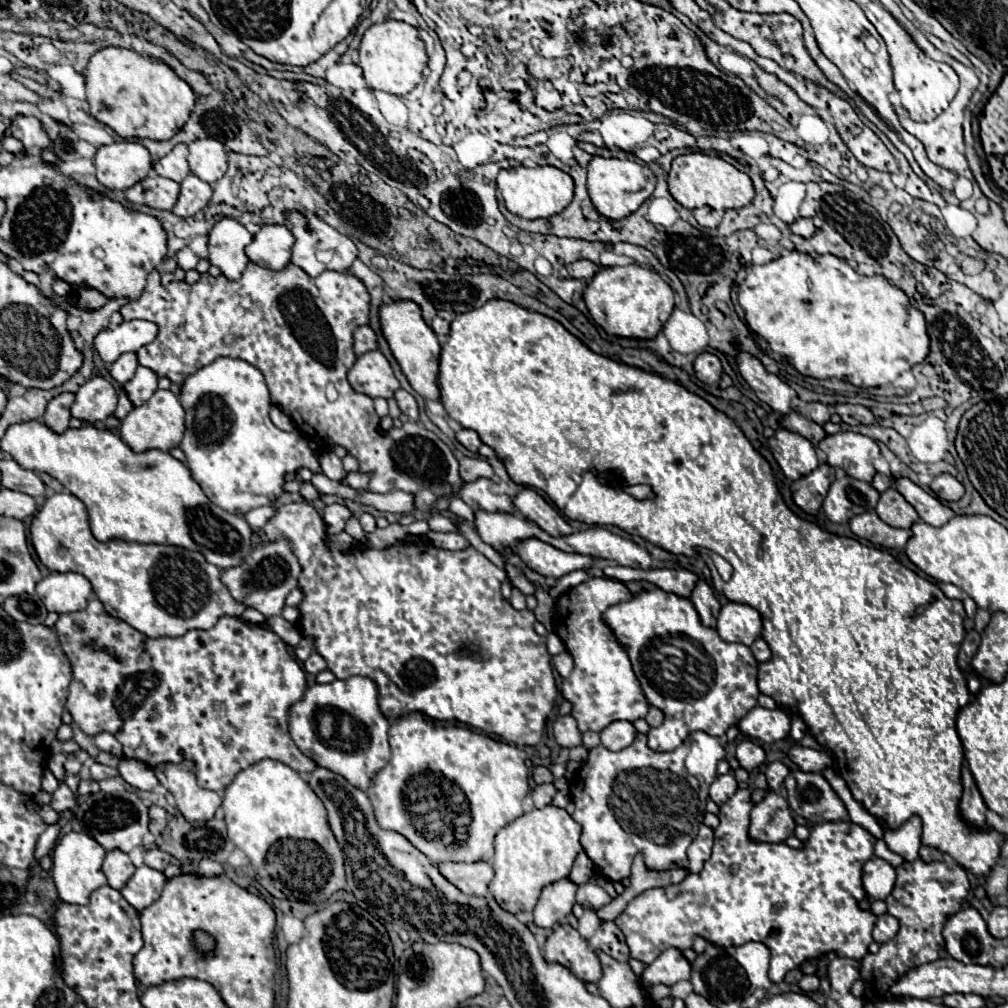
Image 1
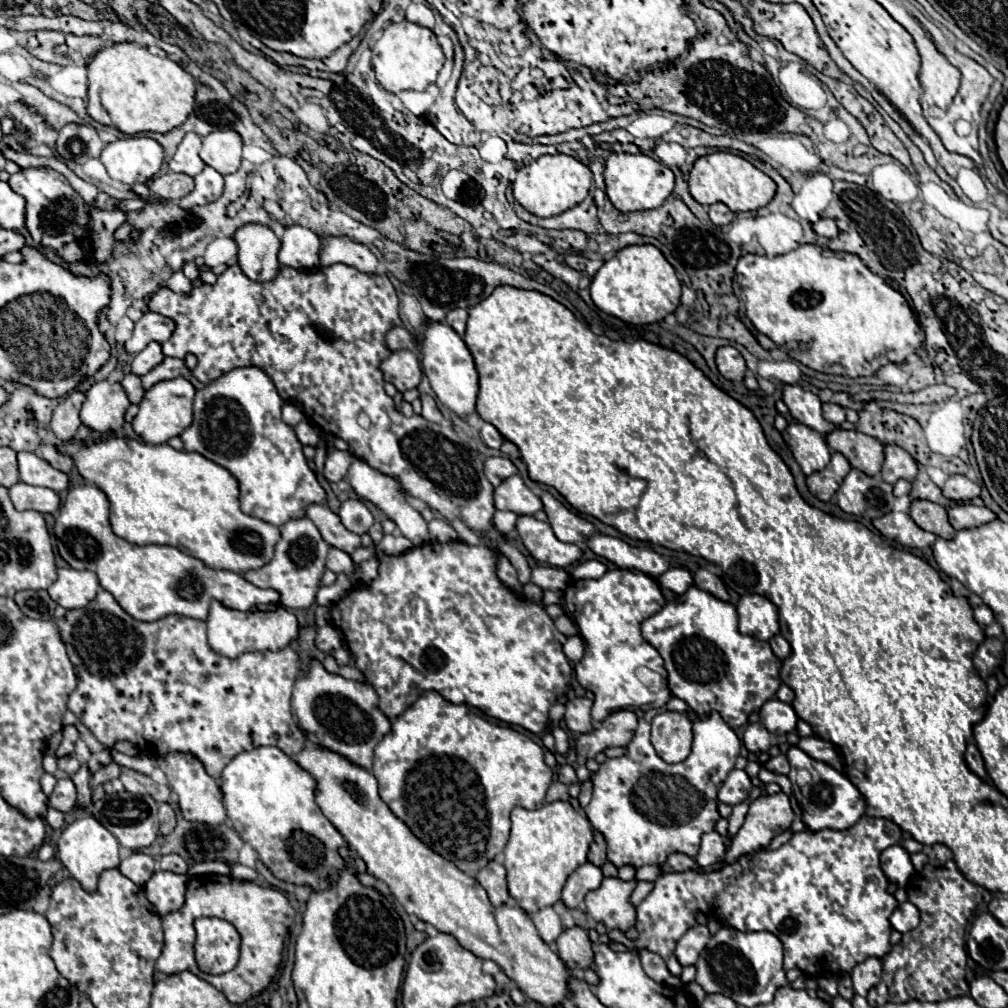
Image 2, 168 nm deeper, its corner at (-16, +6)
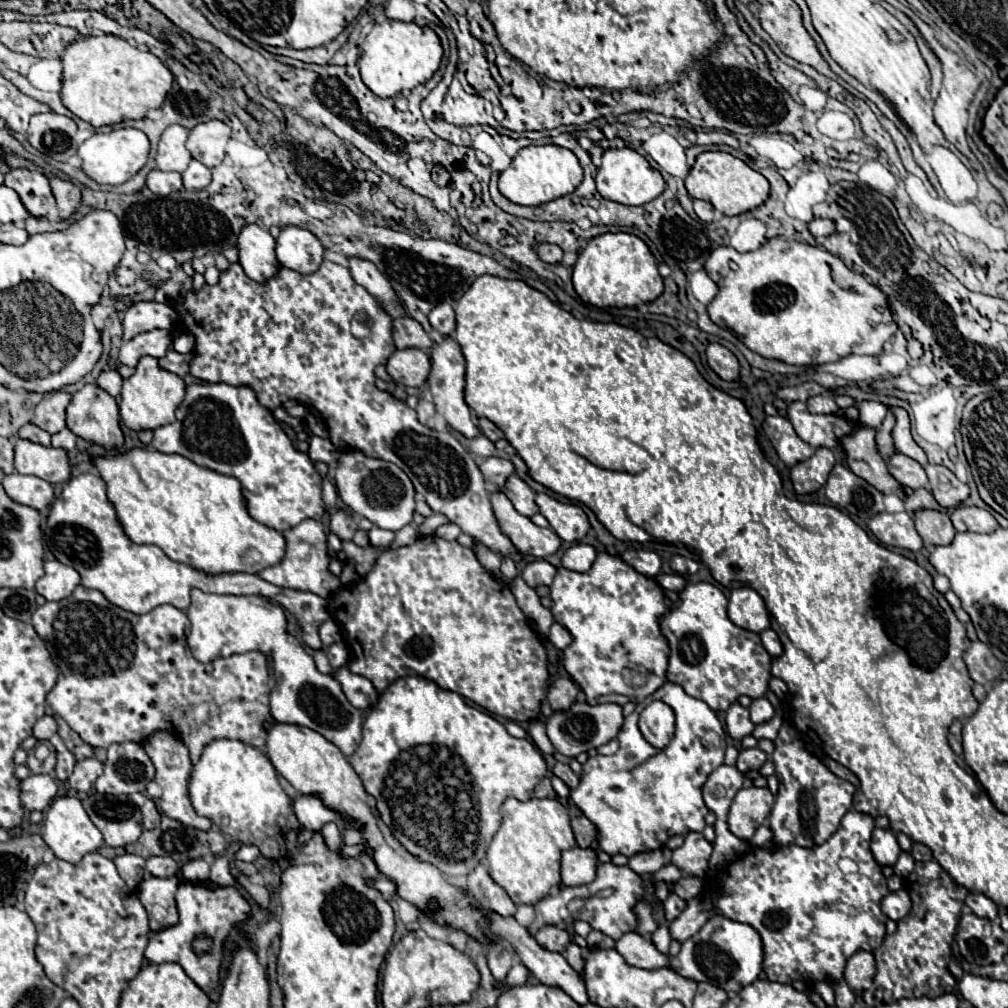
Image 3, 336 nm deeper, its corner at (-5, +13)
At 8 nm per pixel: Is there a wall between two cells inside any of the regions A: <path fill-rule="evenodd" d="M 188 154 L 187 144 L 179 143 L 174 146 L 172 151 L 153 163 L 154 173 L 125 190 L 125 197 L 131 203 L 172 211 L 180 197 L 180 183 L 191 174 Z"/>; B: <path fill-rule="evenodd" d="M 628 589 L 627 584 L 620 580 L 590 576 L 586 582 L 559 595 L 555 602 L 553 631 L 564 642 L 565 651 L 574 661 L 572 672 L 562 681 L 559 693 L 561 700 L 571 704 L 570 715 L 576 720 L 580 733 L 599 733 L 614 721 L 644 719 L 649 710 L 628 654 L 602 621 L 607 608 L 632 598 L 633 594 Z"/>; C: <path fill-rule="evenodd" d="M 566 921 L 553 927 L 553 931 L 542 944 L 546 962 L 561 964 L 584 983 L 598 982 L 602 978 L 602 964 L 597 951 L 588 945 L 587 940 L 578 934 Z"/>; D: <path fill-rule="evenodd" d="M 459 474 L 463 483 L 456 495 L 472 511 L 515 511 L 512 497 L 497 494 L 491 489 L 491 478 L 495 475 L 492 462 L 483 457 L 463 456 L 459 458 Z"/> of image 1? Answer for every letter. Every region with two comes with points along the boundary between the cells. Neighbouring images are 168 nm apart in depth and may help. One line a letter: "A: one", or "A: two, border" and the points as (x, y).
A: two, border (153, 173), (169, 177), (179, 183)
B: one
C: one
D: two, border (490, 479), (487, 477), (477, 477), (471, 481), (463, 482)

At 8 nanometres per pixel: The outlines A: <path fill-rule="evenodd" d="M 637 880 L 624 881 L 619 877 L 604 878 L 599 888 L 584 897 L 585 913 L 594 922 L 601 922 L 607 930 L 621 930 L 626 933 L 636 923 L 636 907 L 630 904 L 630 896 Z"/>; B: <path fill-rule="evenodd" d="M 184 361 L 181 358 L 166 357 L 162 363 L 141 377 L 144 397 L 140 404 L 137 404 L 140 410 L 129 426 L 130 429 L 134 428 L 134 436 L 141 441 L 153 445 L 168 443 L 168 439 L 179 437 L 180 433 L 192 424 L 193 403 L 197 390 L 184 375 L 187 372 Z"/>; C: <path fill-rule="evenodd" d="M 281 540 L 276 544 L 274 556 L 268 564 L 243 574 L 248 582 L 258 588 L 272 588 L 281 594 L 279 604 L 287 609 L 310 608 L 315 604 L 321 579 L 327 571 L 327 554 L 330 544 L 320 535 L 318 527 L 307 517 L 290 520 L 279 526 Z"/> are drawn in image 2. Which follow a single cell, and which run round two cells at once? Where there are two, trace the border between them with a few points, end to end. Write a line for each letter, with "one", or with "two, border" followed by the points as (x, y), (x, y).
A: one
B: two, border (184, 375), (171, 379), (161, 379), (145, 390)
C: one

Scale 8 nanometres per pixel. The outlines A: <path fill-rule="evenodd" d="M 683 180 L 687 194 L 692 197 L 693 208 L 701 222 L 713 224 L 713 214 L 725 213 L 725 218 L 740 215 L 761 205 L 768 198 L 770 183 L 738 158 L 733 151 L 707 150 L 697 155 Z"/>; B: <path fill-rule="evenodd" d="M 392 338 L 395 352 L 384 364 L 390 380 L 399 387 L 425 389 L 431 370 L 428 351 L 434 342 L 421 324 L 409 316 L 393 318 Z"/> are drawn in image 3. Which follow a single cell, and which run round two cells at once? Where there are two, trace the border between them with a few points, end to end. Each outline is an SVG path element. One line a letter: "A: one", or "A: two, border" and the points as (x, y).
A: two, border (693, 200), (695, 198), (706, 200), (717, 212)
B: two, border (396, 349), (416, 346), (427, 352)

